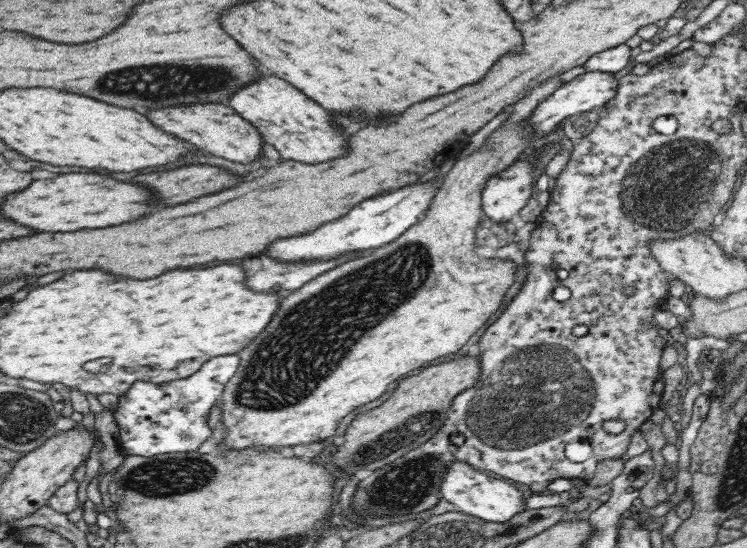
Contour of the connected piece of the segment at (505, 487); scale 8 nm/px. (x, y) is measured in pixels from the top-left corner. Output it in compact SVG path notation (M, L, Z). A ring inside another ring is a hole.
M456 460L448 464L446 477L440 484L442 498L446 498L460 510L461 513L472 517L478 517L486 522L508 522L516 514L526 510L522 491L516 489L514 485L506 484L505 481L491 478L484 472L472 468L467 462Z

